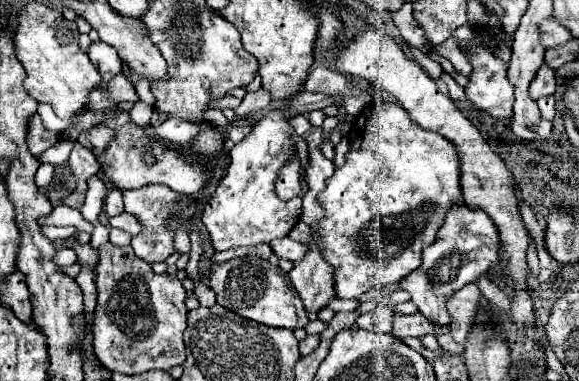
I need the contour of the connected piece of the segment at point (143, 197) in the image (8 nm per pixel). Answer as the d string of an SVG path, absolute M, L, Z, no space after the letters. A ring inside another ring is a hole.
M149 183L149 185L143 185L141 189L131 189L131 191L121 189L121 193L123 193L123 201L125 201L125 211L131 213L143 225L143 231L139 235L135 235L131 241L135 255L141 257L143 261L147 261L149 265L153 265L157 261L165 261L169 255L175 253L175 247L173 247L175 233L171 231L169 221L177 213L177 203L181 201L181 195L161 183Z

